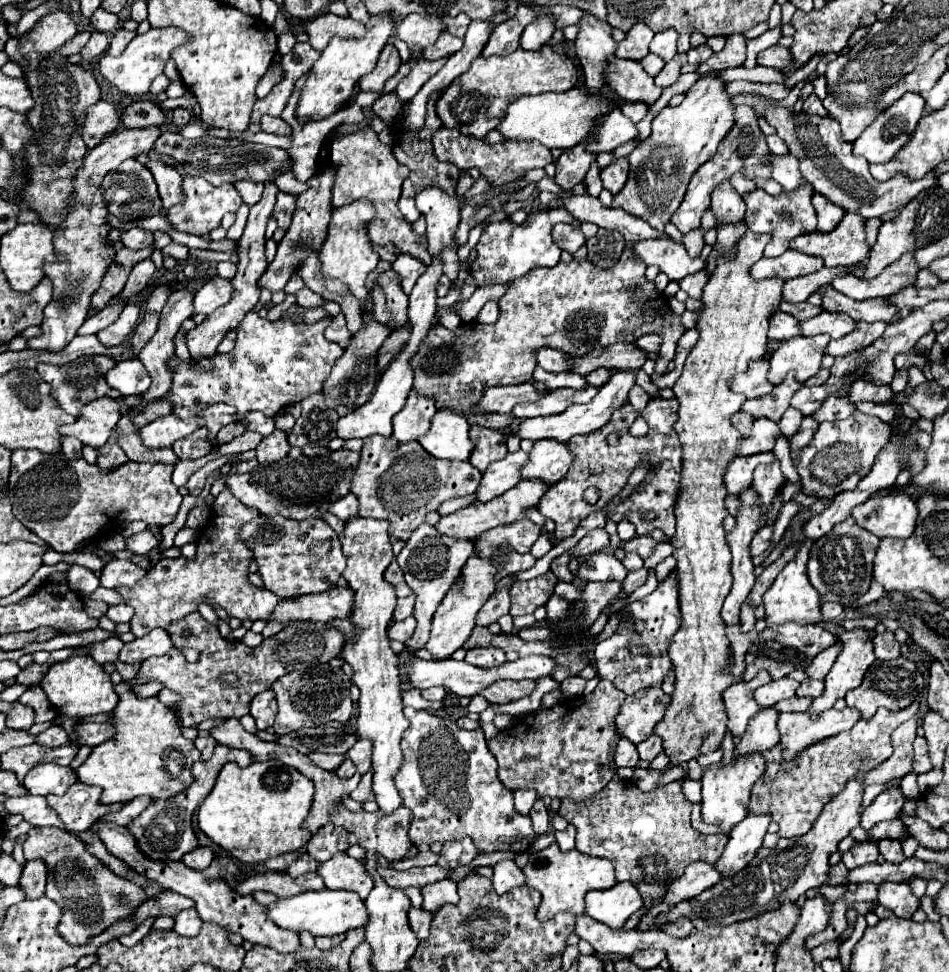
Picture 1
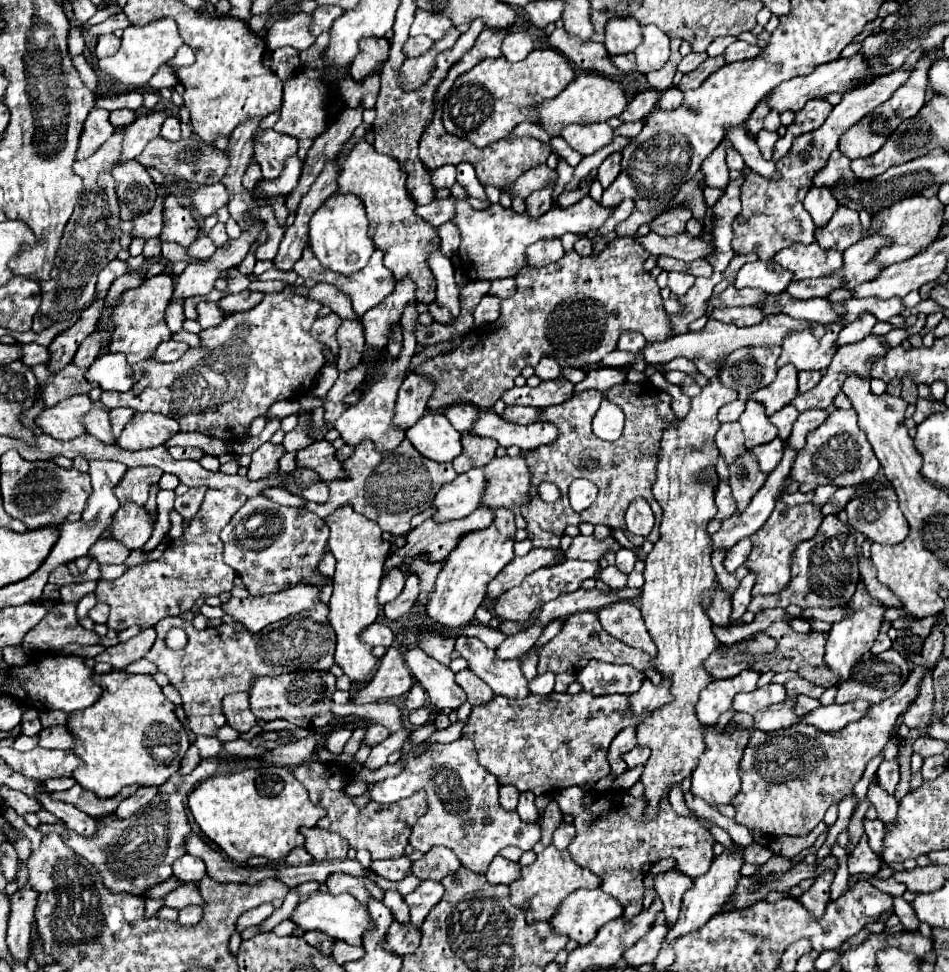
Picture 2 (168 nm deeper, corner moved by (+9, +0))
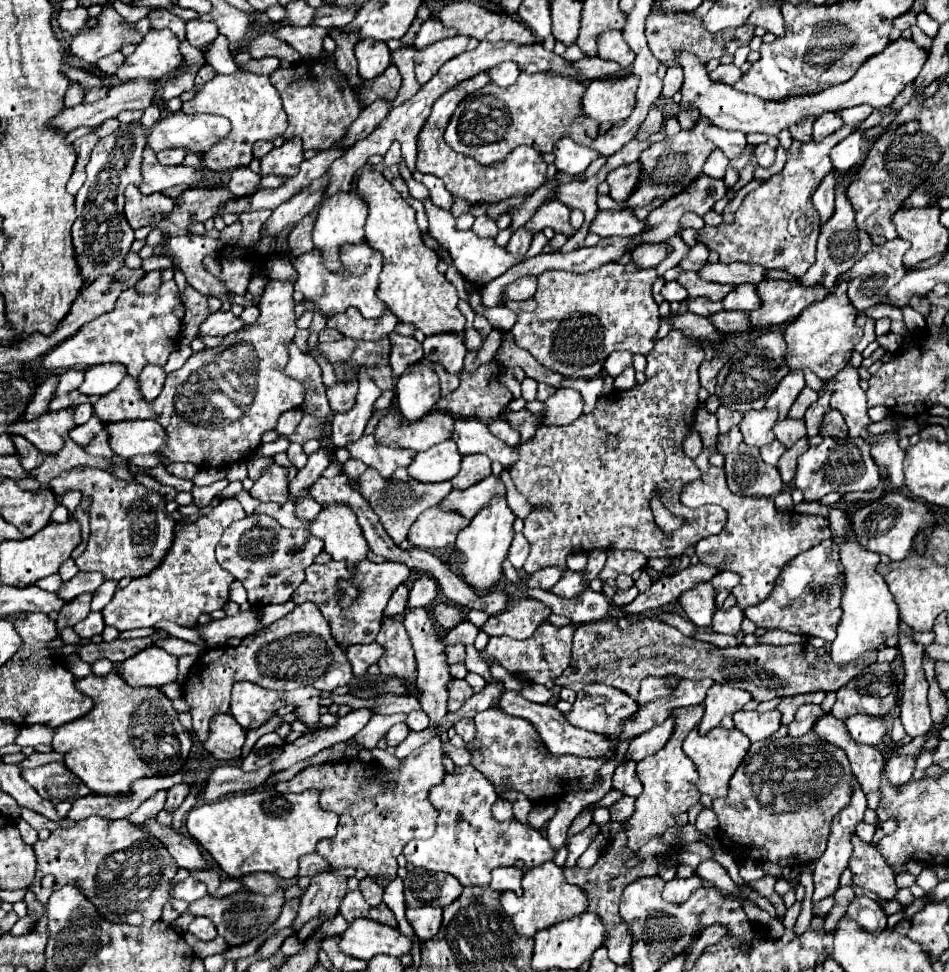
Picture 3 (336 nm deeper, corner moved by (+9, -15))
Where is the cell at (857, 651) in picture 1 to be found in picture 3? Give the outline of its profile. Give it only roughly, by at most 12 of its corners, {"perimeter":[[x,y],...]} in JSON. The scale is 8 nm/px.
{"perimeter":[[836,540],[844,598],[830,656],[848,664],[898,634],[880,556]]}

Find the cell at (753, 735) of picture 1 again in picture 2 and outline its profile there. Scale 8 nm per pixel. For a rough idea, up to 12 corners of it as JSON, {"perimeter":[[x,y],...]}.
{"perimeter":[[796,697],[754,715],[756,729],[766,733],[798,721]]}

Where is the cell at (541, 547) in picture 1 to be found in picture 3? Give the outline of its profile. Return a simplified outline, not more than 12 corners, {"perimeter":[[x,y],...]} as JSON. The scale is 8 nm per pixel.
{"perimeter":[[516,534],[508,560],[522,570],[528,558],[528,540]]}

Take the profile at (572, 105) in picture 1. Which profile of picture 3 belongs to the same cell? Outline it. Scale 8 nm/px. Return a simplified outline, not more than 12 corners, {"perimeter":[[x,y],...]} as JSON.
{"perimeter":[[636,78],[592,80],[582,116],[616,124],[632,114]]}

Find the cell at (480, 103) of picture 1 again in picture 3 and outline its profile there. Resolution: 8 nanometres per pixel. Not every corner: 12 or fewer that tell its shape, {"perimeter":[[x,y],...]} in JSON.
{"perimeter":[[522,72],[458,104],[444,132],[482,166],[578,130],[580,80]]}

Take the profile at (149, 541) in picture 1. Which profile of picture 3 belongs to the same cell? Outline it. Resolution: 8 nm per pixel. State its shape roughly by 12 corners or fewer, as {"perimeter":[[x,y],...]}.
{"perimeter":[[78,572],[62,584],[62,600],[96,592],[102,586],[102,572]]}

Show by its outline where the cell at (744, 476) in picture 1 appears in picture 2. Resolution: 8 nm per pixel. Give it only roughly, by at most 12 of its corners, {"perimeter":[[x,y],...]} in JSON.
{"perimeter":[[724,423],[716,433],[716,447],[726,463],[746,449],[740,423]]}

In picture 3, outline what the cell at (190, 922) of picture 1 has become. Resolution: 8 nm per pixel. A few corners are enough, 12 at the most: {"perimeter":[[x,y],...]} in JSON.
{"perimeter":[[194,918],[188,932],[198,940],[218,936],[208,918]]}

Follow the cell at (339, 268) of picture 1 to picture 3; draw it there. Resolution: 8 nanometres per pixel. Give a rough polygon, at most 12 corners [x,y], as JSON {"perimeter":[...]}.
{"perimeter":[[354,194],[322,202],[312,242],[330,272],[342,246],[364,242],[368,206]]}

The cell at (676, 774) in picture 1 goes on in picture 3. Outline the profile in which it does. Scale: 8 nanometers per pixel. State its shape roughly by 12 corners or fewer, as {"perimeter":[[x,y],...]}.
{"perimeter":[[634,798],[610,806],[610,818],[624,822],[634,814]]}

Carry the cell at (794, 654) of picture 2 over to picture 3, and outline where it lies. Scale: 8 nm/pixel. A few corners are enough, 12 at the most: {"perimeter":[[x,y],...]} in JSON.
{"perimeter":[[580,624],[556,686],[634,700],[648,676],[714,678],[754,700],[838,692],[876,652],[718,648],[666,624]]}

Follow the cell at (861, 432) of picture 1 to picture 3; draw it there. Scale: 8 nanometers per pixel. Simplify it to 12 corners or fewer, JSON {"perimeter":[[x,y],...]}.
{"perimeter":[[824,438],[798,460],[806,502],[866,492],[880,472],[862,438]]}

